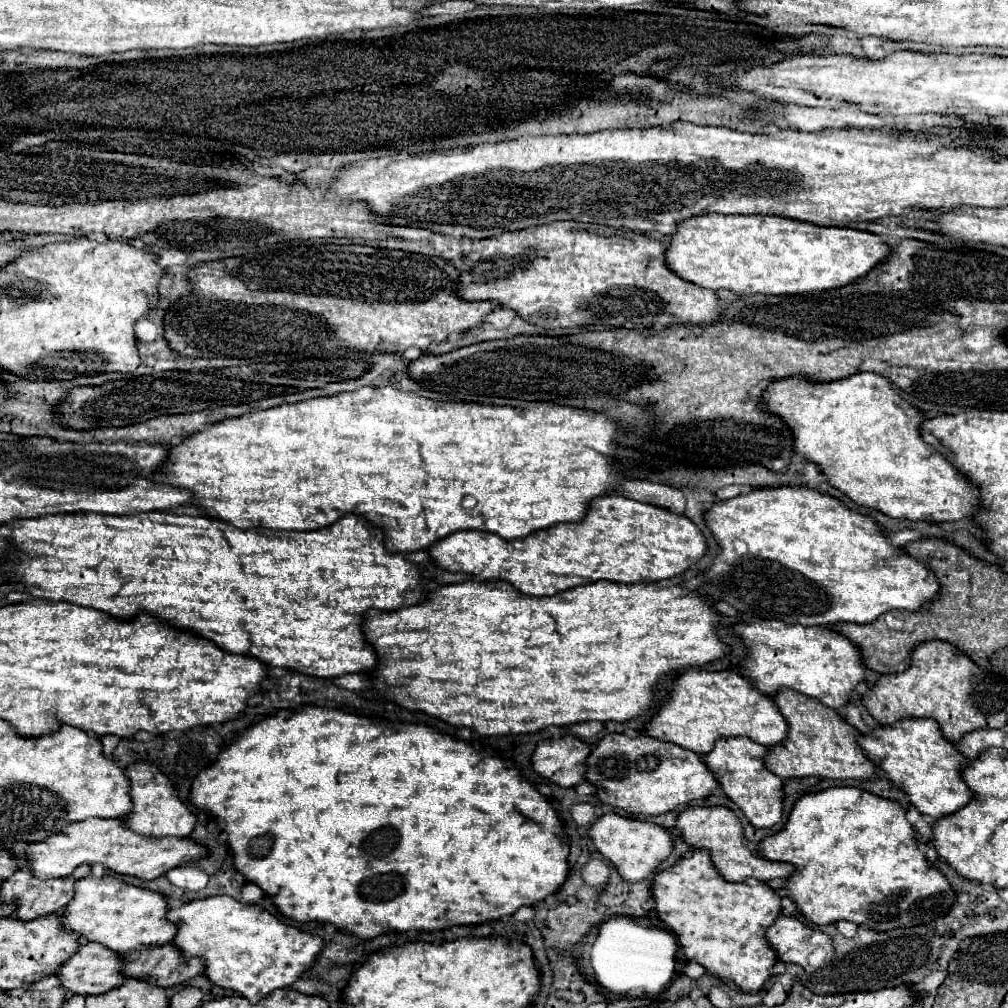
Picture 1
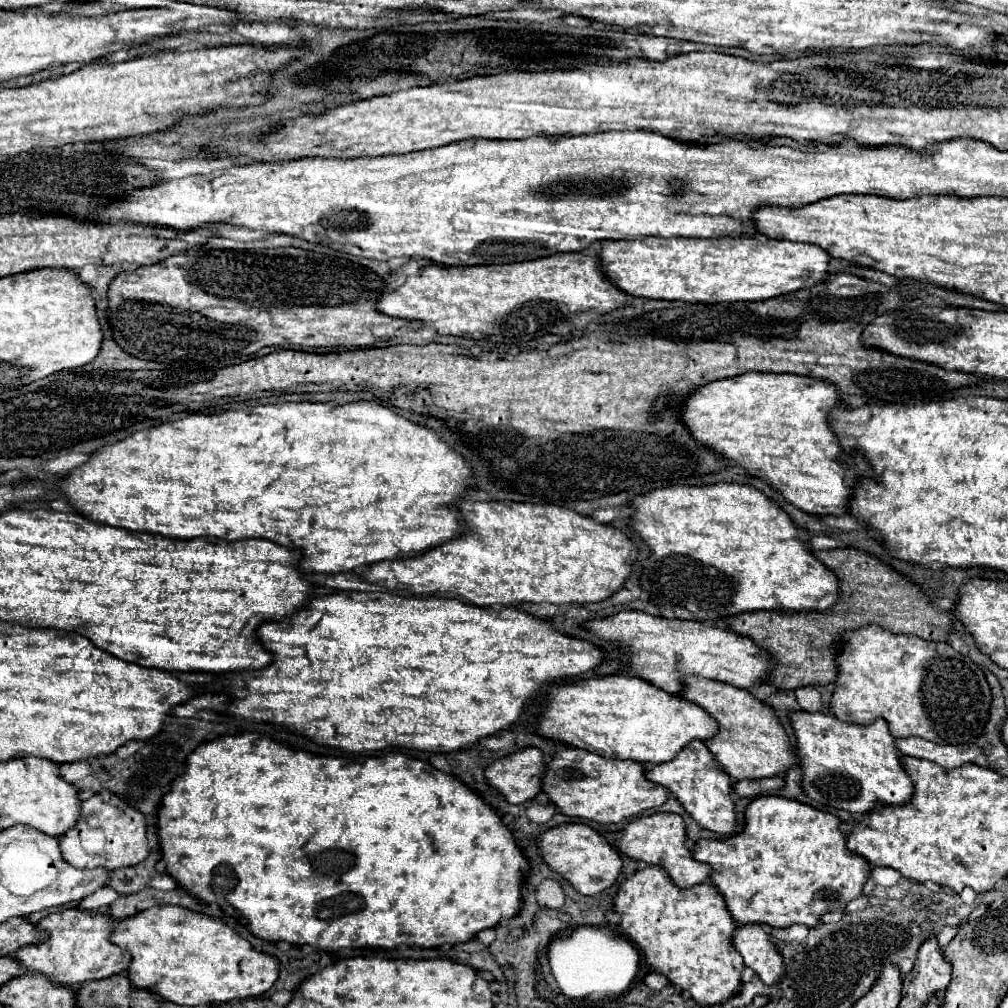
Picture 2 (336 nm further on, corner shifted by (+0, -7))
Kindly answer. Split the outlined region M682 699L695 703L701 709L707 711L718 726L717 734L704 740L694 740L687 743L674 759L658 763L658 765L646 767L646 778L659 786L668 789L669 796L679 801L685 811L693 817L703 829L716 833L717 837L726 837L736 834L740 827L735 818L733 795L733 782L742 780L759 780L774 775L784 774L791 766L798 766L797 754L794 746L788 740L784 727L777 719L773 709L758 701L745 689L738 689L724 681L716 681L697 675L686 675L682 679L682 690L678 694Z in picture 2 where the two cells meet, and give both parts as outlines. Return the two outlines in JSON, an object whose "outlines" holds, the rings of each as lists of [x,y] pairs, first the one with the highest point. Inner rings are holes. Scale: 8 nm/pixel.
{"outlines":[[[[686,675],[683,676],[682,690],[678,696],[695,703],[715,719],[717,734],[704,739],[703,743],[713,755],[717,767],[730,775],[733,782],[783,775],[791,766],[798,766],[794,746],[789,742],[788,735],[773,709],[755,699],[749,691],[738,689],[724,681]]],[[[703,740],[690,741],[671,761],[647,766],[646,778],[668,789],[669,796],[679,801],[698,825],[716,833],[717,837],[730,836],[739,831],[740,827],[733,810],[736,798],[733,795],[733,779],[727,773],[723,773],[722,768],[717,767]]]]}

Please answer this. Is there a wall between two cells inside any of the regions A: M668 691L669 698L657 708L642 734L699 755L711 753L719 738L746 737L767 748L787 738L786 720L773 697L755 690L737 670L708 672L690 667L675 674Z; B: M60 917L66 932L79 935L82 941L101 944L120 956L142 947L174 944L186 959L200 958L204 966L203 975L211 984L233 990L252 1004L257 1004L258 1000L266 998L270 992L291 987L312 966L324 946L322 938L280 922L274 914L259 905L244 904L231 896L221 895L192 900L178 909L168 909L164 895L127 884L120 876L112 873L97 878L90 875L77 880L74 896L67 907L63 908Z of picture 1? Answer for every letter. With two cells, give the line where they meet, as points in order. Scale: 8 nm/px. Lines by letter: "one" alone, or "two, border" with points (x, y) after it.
A: one
B: two, border (168, 909), (164, 916), (176, 929), (170, 942)

